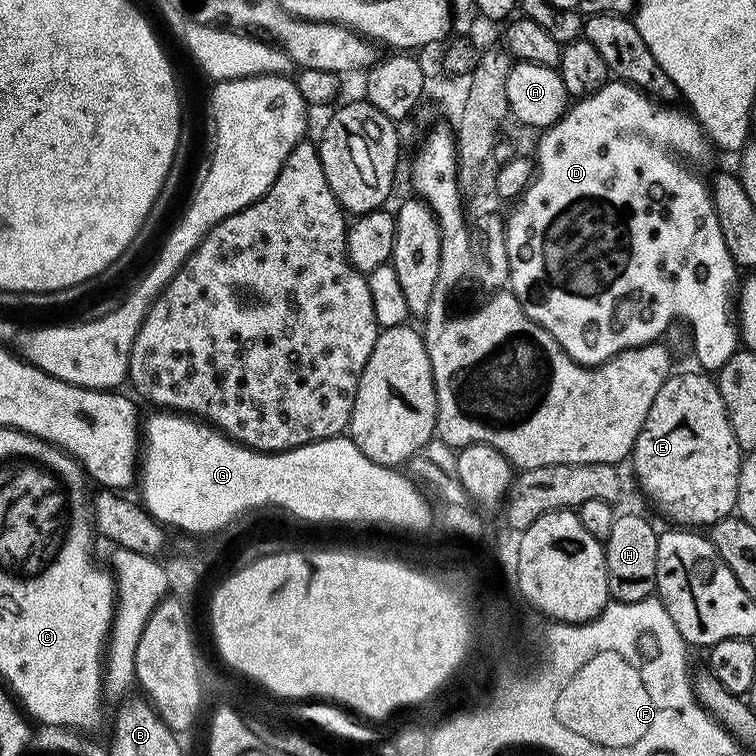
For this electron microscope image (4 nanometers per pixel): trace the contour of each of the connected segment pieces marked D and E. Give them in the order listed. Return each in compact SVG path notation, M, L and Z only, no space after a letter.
M615 78L609 79L608 83L603 84L600 89L589 96L581 96L565 111L561 116L560 121L556 124L551 124L550 127L543 129L539 133L540 141L536 144L536 156L534 155L535 163L538 167L535 169L532 181L527 184L520 193L518 199L511 205L512 213L507 213L506 216L506 254L509 258L509 285L512 295L520 299L523 304L529 320L538 322L542 326L542 330L546 330L558 342L558 346L568 355L574 362L585 366L595 366L605 364L610 358L614 358L619 352L625 352L631 348L637 348L643 344L655 344L661 339L663 332L672 323L672 321L680 321L686 323L692 332L693 346L695 348L695 359L700 359L699 367L704 370L719 370L722 365L733 356L741 347L742 341L740 338L740 330L737 321L734 319L734 297L738 292L738 273L737 264L730 258L730 250L726 250L726 238L722 238L722 226L718 226L718 214L716 213L716 204L712 200L712 194L709 185L704 185L704 180L696 172L691 172L686 165L680 160L675 160L668 152L673 152L676 156L681 156L684 160L696 160L704 152L704 144L706 145L706 137L704 131L700 129L699 122L692 115L691 111L685 110L680 106L669 106L664 102L657 102L649 93L642 91L641 88L635 88L633 84L628 84L624 80Z
M677 371L668 377L662 390L658 390L658 398L654 398L654 406L650 406L646 422L642 422L642 430L634 442L630 457L631 471L636 483L640 485L640 491L650 501L651 507L653 504L676 526L710 526L733 515L738 498L742 450L734 438L734 430L730 426L730 418L726 414L726 406L715 379L703 371L695 371Z

